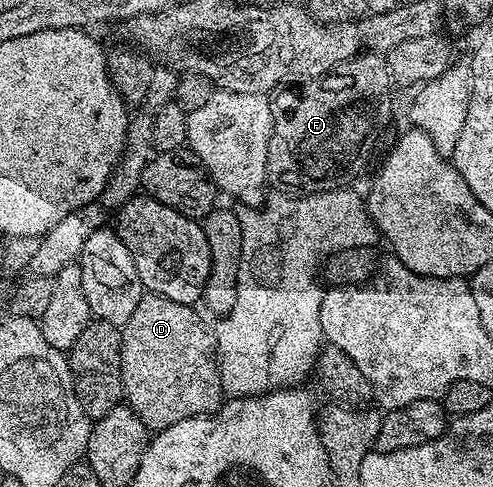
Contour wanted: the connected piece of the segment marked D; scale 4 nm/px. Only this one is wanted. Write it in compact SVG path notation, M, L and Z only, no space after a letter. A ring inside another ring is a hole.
M145 292L135 312L131 312L131 320L120 327L121 375L125 389L123 398L150 432L166 430L171 424L179 424L179 420L198 418L200 414L210 415L222 405L221 372L217 369L215 334L197 312L187 304L175 304L175 300Z

